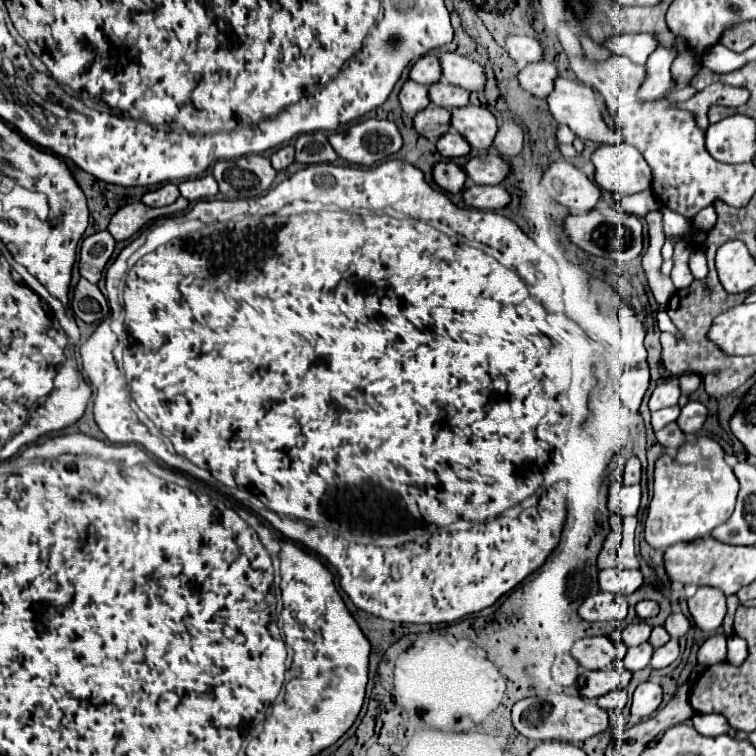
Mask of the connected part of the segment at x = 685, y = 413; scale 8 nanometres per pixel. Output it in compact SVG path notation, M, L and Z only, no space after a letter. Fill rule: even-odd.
M689 402L683 410L681 410L681 416L677 420L679 428L685 432L685 434L691 434L691 432L699 432L703 422L707 418L707 408L699 402Z

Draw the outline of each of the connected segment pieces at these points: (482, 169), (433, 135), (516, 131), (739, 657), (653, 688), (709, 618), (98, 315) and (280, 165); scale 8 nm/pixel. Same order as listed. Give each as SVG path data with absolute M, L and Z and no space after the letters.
M481 154L469 158L463 170L475 184L501 184L509 172L509 164L499 154Z
M427 106L425 110L413 116L415 130L431 142L443 136L449 130L449 124L451 124L451 112L439 106Z
M503 122L503 126L499 128L499 132L493 140L493 146L503 158L517 156L523 148L523 130L521 130L521 126L515 124L515 122Z
M729 636L727 638L727 662L733 666L741 666L749 656L747 642L739 636Z
M653 682L639 684L631 702L633 720L649 718L659 708L659 704L661 704L661 686Z
M703 586L697 590L693 598L687 600L689 612L693 616L693 622L703 632L713 632L721 626L725 616L725 596L717 588Z
M81 278L73 290L71 310L73 310L75 318L79 318L87 324L101 322L109 316L107 298L101 294L101 290L95 284L87 282L85 278Z
M283 146L279 148L273 156L271 156L271 162L273 162L273 168L275 170L285 170L291 162L293 162L293 146Z

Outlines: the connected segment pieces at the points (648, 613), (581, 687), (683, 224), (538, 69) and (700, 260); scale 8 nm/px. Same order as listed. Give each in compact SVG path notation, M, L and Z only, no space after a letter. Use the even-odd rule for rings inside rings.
M643 600L643 602L639 602L639 604L635 606L635 610L637 610L637 616L639 616L641 620L649 620L649 618L655 618L655 616L657 616L659 604L657 604L657 602L651 602L651 600Z
M583 670L577 680L577 690L583 698L599 698L615 688L625 688L629 684L631 674L627 670Z
M661 208L663 212L663 224L665 224L665 232L669 236L677 236L677 234L685 234L687 230L691 230L691 224L685 216L679 216L677 212L673 210L667 210L667 208Z
M533 62L527 64L519 72L519 82L521 86L531 92L537 98L547 98L549 92L553 90L553 80L557 78L557 68L551 62Z
M693 252L689 258L689 268L695 280L705 280L707 278L707 260L705 254L701 252Z

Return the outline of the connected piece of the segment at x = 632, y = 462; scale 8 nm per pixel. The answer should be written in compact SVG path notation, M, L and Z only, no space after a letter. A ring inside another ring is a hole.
M633 456L625 464L625 484L639 484L641 482L641 462Z

